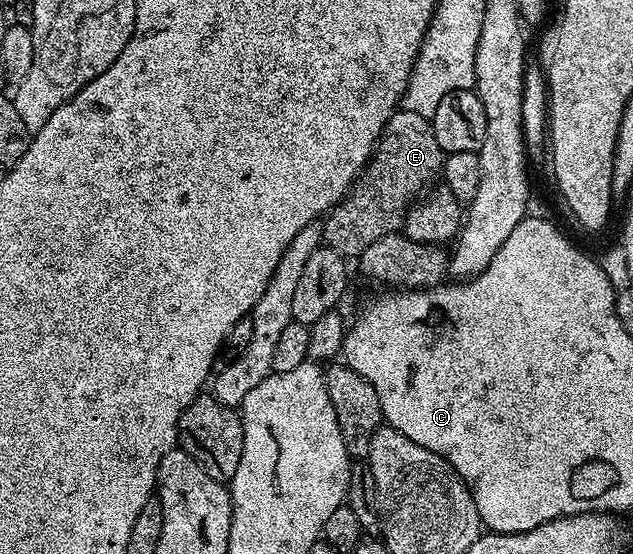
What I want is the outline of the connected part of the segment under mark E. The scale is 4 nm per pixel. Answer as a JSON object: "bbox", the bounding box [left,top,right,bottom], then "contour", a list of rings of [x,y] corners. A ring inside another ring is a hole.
{"bbox":[323,108,446,258],"contour":[[[410,108],[393,113],[380,141],[360,176],[353,182],[344,200],[339,201],[323,220],[323,240],[341,256],[357,258],[375,238],[398,231],[415,201],[441,176],[446,153],[435,142],[430,117],[415,114]]]}

